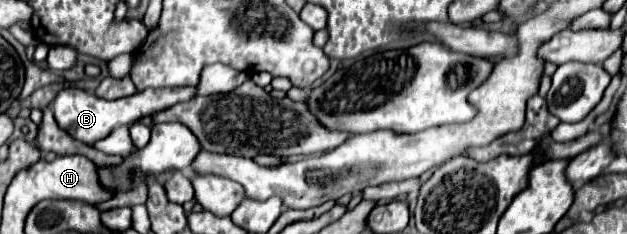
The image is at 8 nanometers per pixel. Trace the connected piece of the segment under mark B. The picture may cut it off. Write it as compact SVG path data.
M67 88L61 90L53 102L55 120L59 126L63 126L75 140L81 140L85 144L95 144L97 140L105 138L113 128L123 124L133 124L145 116L151 116L159 110L165 110L173 104L187 102L195 98L197 88L145 88L143 92L135 92L133 96L119 98L119 100L103 100L93 94L87 94L79 88Z

